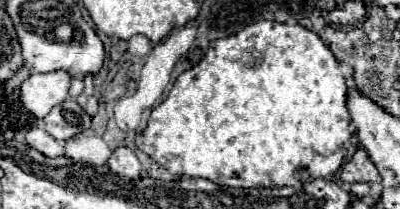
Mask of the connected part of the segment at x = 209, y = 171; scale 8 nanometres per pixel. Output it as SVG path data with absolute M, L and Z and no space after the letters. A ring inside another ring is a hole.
M259 21L253 25L247 25L245 29L241 29L239 33L225 37L225 39L215 39L209 45L209 51L203 55L203 59L191 67L189 71L181 73L175 79L173 89L169 91L169 95L165 97L165 101L161 105L157 105L147 121L147 127L135 135L135 145L139 151L147 153L159 167L165 167L169 173L173 175L187 175L187 177L203 177L209 179L221 187L243 187L243 189L251 189L251 187L283 187L283 185L299 185L299 181L295 179L295 169L297 167L307 167L309 169L309 181L323 177L329 179L333 177L345 155L347 155L347 147L349 147L349 123L351 117L347 113L345 107L345 95L347 95L347 83L345 77L339 69L339 63L335 59L335 55L331 53L331 49L319 39L317 33L301 27L301 25L287 25L287 23L277 23L277 21Z

